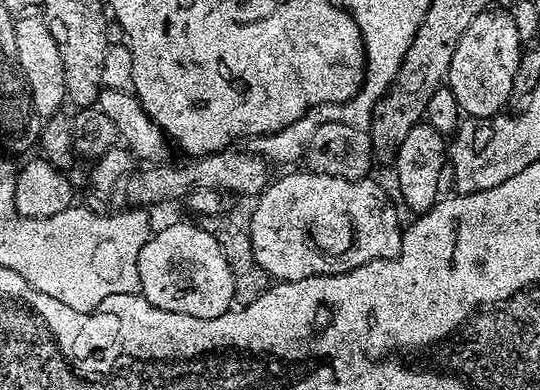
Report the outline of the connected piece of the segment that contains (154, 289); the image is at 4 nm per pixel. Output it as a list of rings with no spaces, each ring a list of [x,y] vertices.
[[[178,221],[175,225],[166,225],[155,232],[144,243],[138,260],[140,271],[140,293],[156,307],[164,311],[172,311],[180,315],[192,315],[196,319],[216,319],[220,315],[229,313],[235,304],[234,280],[232,271],[228,267],[228,259],[220,247],[220,243],[208,231],[204,231],[201,224],[189,225],[186,221]]]

